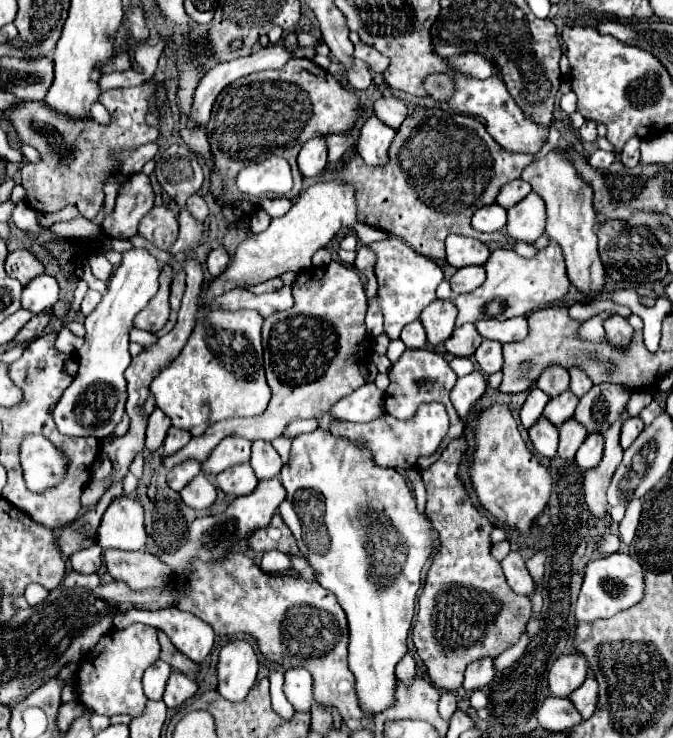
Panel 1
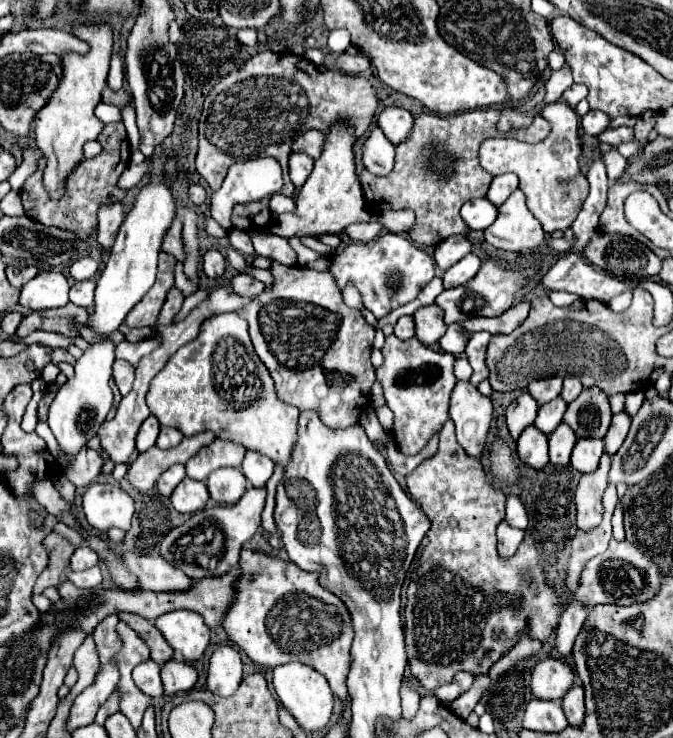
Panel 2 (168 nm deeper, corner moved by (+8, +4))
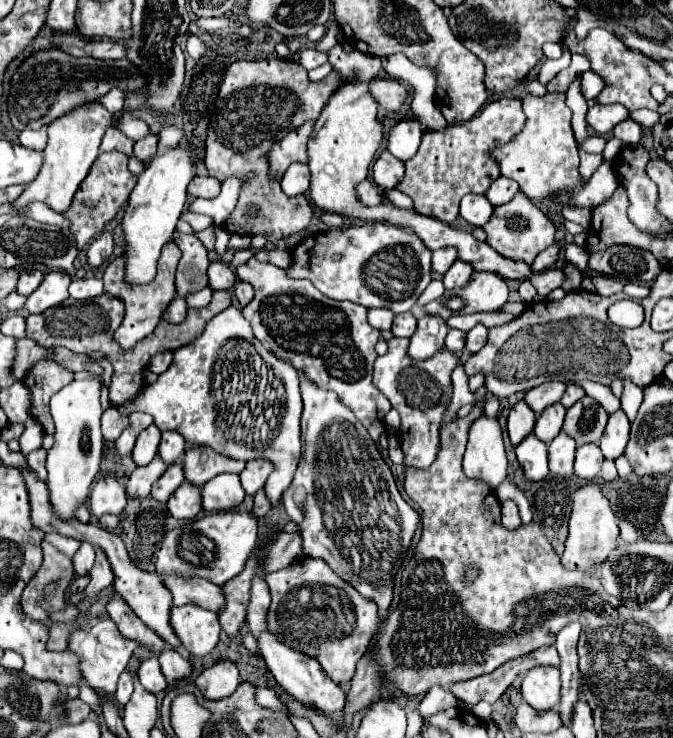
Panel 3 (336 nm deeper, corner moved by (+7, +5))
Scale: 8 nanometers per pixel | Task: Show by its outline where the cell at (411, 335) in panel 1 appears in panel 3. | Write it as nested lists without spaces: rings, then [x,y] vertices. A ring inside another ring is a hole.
[[[404,312],[394,318],[394,324],[392,324],[394,336],[410,338],[414,334],[414,330],[416,330],[416,316],[412,312]]]

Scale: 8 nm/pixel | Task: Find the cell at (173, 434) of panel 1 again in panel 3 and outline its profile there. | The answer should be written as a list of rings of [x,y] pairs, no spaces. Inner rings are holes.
[[[162,432],[162,442],[158,446],[158,456],[166,464],[174,464],[182,458],[186,450],[186,442],[178,432]]]

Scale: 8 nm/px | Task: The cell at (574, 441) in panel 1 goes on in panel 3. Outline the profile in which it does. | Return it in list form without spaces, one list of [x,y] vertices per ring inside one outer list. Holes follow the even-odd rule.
[[[560,432],[550,444],[548,444],[548,464],[550,472],[556,476],[572,476],[570,470],[574,470],[574,454],[576,454],[576,442]]]

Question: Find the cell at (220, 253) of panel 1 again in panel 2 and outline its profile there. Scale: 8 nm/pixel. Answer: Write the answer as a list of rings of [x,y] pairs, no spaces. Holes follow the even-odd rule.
[[[207,251],[203,255],[203,273],[211,279],[217,279],[223,275],[225,269],[225,257],[219,251]]]

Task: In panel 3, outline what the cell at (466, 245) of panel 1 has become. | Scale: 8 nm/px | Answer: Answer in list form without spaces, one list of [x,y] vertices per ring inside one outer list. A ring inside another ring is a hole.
[[[440,248],[432,252],[432,272],[444,276],[450,264],[456,262],[456,250],[454,248]]]

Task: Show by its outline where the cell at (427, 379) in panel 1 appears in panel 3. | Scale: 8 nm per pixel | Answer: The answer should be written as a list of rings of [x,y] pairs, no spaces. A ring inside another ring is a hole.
[[[392,338],[388,342],[388,352],[376,358],[374,364],[374,386],[392,402],[392,408],[400,412],[400,446],[404,450],[404,466],[428,468],[440,450],[440,422],[442,414],[448,410],[452,400],[452,380],[450,374],[460,364],[460,358],[448,350],[436,352],[430,360],[416,362],[406,354],[408,340]]]

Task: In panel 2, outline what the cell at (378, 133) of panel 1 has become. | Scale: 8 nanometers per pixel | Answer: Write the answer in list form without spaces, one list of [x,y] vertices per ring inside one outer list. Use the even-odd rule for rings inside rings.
[[[373,127],[367,141],[363,143],[363,165],[375,175],[387,175],[393,169],[395,147],[383,137],[379,127]]]

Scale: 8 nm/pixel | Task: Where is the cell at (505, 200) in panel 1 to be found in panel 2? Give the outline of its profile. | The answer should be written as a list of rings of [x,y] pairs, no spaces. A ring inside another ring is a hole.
[[[507,173],[507,175],[497,175],[493,177],[493,183],[489,187],[489,193],[487,193],[487,199],[495,205],[495,207],[501,207],[507,197],[517,189],[519,181],[513,173]]]

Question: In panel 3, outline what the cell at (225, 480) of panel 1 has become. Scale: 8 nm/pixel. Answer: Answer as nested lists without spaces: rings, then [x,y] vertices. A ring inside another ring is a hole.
[[[220,474],[202,488],[202,508],[204,512],[232,510],[242,504],[244,496],[246,492],[236,474]]]

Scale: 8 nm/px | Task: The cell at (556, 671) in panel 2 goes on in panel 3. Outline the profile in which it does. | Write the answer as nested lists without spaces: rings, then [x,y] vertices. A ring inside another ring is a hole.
[[[554,666],[532,668],[522,680],[520,694],[534,710],[554,710],[560,700],[560,672]]]

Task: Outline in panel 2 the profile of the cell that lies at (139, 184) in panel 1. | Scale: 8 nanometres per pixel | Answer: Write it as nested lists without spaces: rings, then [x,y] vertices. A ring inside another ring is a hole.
[[[119,201],[115,205],[103,205],[97,213],[97,241],[101,247],[109,249],[115,243],[115,233],[125,217],[125,205]]]

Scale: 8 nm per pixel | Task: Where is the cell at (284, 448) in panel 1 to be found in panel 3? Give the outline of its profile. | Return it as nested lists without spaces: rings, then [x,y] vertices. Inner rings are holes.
[[[260,490],[256,496],[254,496],[254,507],[252,512],[258,516],[258,518],[262,518],[262,516],[266,516],[268,512],[270,512],[270,504],[268,504],[268,498],[266,498],[266,494],[264,494],[264,490]]]

